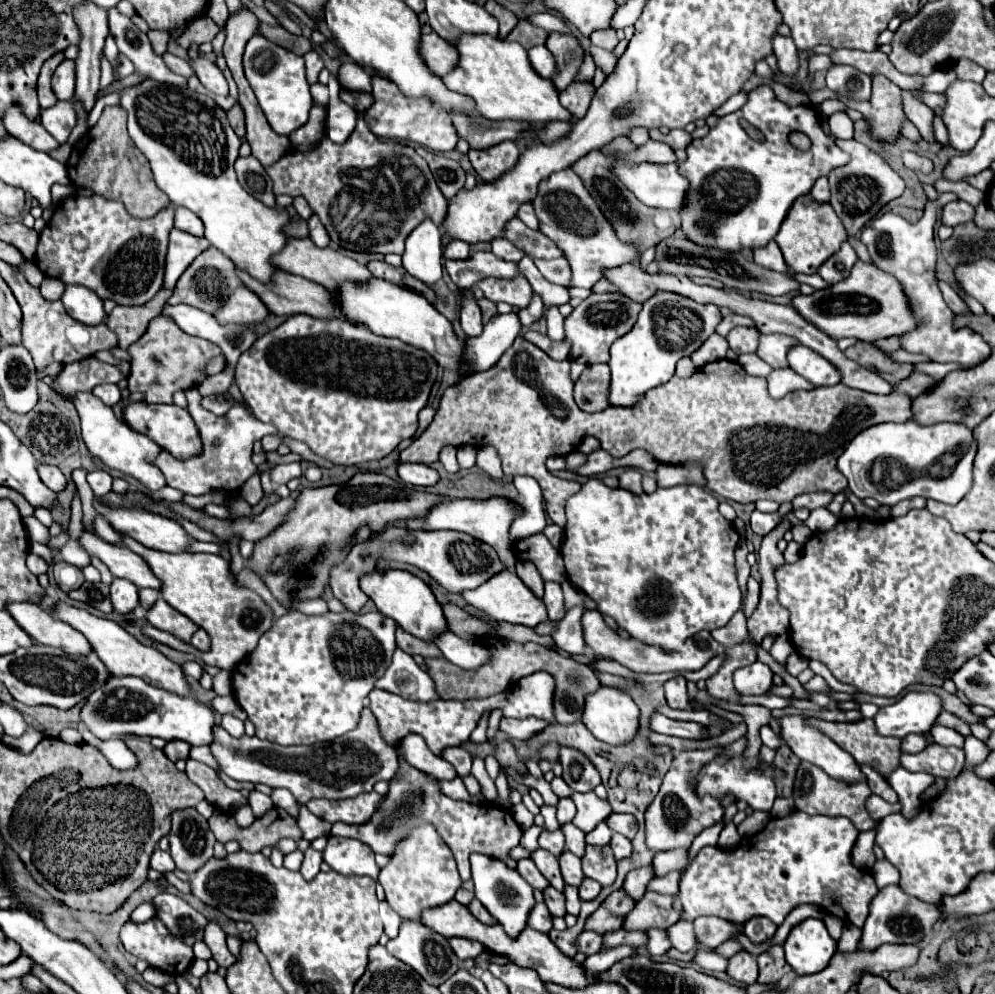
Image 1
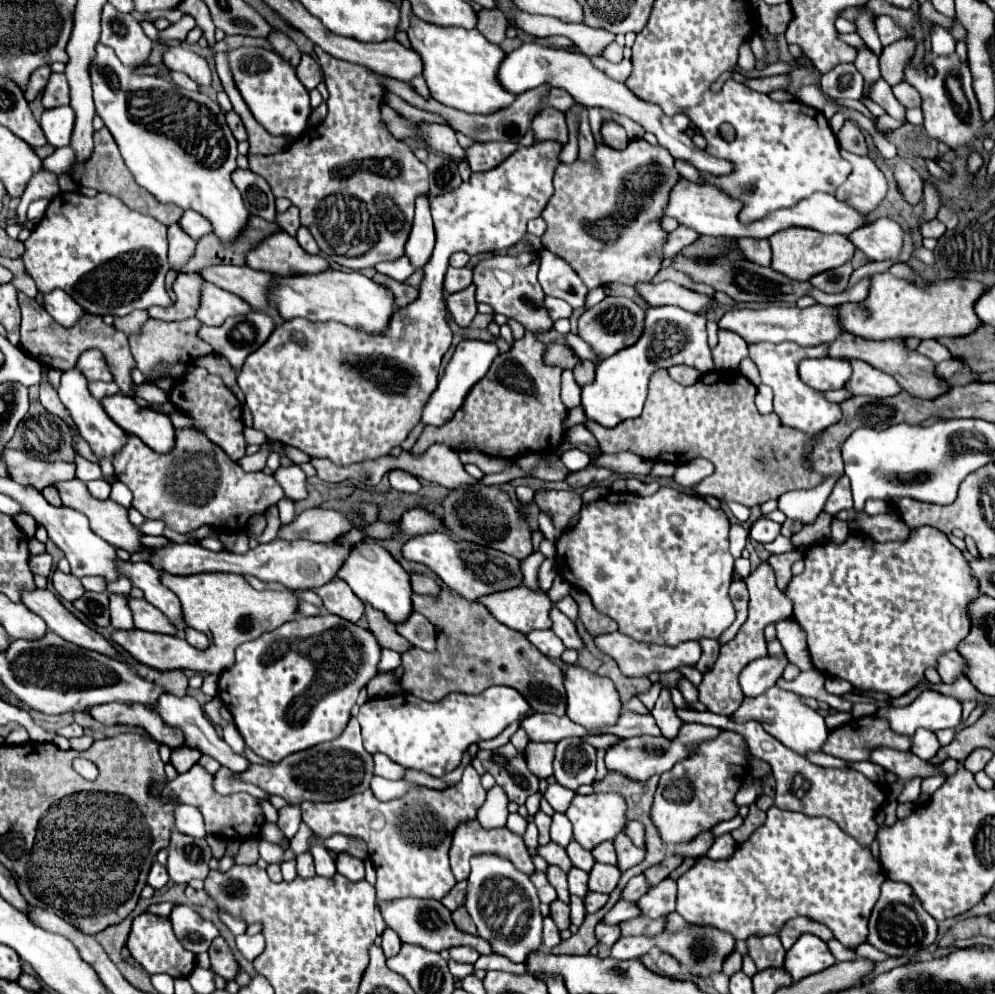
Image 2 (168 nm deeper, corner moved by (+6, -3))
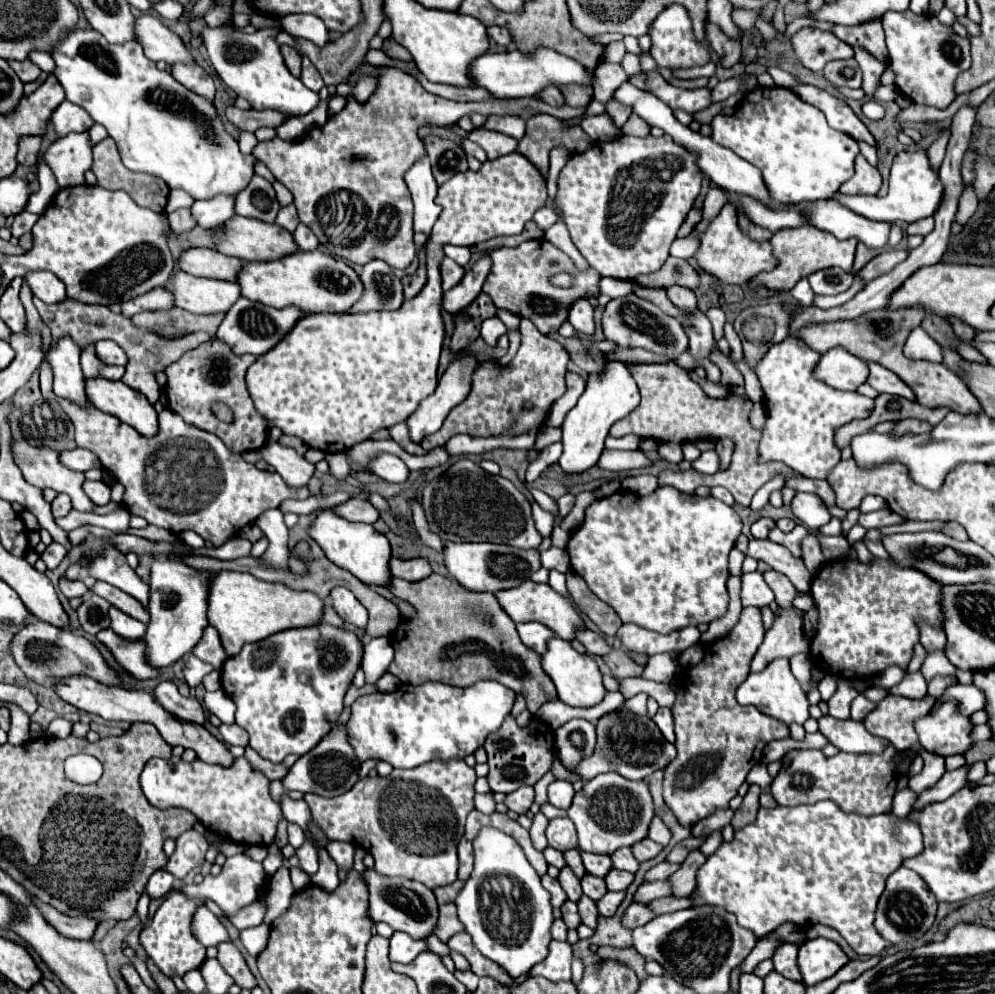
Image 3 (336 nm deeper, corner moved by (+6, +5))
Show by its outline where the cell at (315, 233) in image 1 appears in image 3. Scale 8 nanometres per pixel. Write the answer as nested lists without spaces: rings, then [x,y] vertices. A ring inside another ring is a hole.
[[[300,224],[292,236],[294,236],[300,250],[316,250],[318,248],[318,238],[304,224]]]

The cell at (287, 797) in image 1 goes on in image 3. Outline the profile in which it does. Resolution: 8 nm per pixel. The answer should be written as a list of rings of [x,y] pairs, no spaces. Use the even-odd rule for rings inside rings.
[[[288,824],[288,840],[290,840],[290,844],[292,844],[294,848],[300,848],[302,842],[306,840],[304,830],[302,830],[300,826],[296,826],[296,824]]]

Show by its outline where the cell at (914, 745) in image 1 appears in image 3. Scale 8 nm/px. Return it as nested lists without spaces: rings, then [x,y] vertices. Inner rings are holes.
[[[942,700],[936,710],[928,712],[926,716],[922,716],[922,718],[918,718],[918,720],[914,722],[914,730],[916,730],[916,734],[918,734],[920,744],[922,744],[928,752],[940,754],[940,756],[944,756],[944,758],[946,758],[946,756],[952,756],[952,754],[964,754],[964,752],[968,752],[968,750],[974,746],[974,740],[970,738],[972,728],[974,728],[974,724],[972,724],[970,716],[960,714],[956,700]]]

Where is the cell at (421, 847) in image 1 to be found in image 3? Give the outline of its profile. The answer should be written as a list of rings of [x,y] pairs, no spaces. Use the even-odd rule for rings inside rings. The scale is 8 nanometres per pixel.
[[[462,760],[448,762],[428,762],[412,770],[392,770],[386,778],[362,778],[354,784],[352,790],[334,796],[322,798],[316,794],[306,794],[304,800],[310,806],[312,820],[328,834],[330,840],[352,842],[354,846],[364,848],[376,860],[376,872],[384,876],[404,876],[408,880],[422,882],[428,888],[438,888],[452,884],[458,874],[458,856],[456,846],[464,834],[464,822],[468,812],[474,808],[474,782],[476,772]]]

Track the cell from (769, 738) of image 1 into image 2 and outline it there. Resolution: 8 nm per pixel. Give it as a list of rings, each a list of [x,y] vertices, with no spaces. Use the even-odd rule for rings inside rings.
[[[678,710],[682,722],[702,722],[712,724],[724,730],[734,731],[744,737],[753,756],[766,760],[776,776],[776,798],[774,804],[782,810],[802,812],[808,816],[826,816],[834,820],[846,834],[856,838],[862,846],[870,846],[874,842],[878,824],[876,824],[876,810],[886,800],[886,788],[870,782],[864,774],[856,770],[836,770],[836,768],[822,768],[806,762],[806,758],[792,754],[786,746],[780,746],[776,738],[764,734],[762,725],[756,721],[744,724],[735,723],[728,716],[714,714],[714,712],[694,712],[694,710]]]

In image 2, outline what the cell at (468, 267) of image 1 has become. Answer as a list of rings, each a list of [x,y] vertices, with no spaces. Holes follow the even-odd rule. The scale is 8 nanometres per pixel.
[[[448,268],[446,278],[444,278],[444,290],[448,294],[460,292],[472,284],[472,268]]]

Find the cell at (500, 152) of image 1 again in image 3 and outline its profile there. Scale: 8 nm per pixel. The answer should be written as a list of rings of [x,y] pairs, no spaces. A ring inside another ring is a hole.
[[[478,128],[474,132],[468,134],[468,138],[476,144],[480,144],[488,158],[494,160],[494,158],[500,158],[504,154],[510,154],[510,152],[516,152],[516,146],[518,142],[506,134],[500,134],[500,132],[494,132],[494,130],[486,130],[486,128]]]

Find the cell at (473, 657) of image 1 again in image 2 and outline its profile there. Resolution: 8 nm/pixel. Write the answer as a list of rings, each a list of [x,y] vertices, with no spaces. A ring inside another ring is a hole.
[[[412,614],[406,624],[396,626],[396,630],[412,644],[422,650],[436,650],[436,630],[432,630],[432,624],[426,622],[422,614]]]

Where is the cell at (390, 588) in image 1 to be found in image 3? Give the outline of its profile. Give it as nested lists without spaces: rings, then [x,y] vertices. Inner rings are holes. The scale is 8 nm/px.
[[[332,508],[320,510],[314,522],[308,526],[308,536],[324,550],[326,558],[336,566],[352,572],[364,584],[384,586],[390,580],[390,544],[384,534],[376,532],[370,524],[352,524],[338,516]]]

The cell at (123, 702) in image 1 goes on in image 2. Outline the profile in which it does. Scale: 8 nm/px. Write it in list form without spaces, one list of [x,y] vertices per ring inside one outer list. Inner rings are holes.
[[[162,694],[162,696],[158,698],[158,702],[156,702],[154,706],[148,706],[148,708],[150,708],[152,712],[156,712],[156,714],[164,720],[166,726],[178,728],[178,730],[184,734],[184,742],[186,742],[188,748],[194,748],[194,750],[198,750],[200,754],[212,756],[214,760],[218,760],[222,766],[230,768],[232,772],[242,772],[242,770],[248,768],[250,762],[248,762],[242,754],[234,754],[232,748],[216,734],[212,722],[204,716],[202,706],[198,704],[196,698],[192,696],[182,696],[182,698],[178,698],[178,696],[174,696],[174,694]]]

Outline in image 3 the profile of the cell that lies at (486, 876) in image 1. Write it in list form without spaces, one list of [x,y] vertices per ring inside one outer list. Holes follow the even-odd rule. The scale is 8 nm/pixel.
[[[482,828],[474,840],[474,870],[472,876],[466,880],[464,888],[454,900],[458,908],[458,918],[464,924],[466,932],[472,936],[474,946],[486,956],[488,960],[502,966],[512,978],[518,978],[522,972],[530,970],[536,962],[542,962],[548,954],[548,944],[552,940],[550,926],[554,922],[552,904],[548,890],[540,884],[540,876],[532,870],[530,862],[526,860],[520,844],[494,828]]]

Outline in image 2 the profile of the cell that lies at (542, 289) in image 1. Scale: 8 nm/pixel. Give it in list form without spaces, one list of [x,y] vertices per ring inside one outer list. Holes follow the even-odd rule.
[[[544,296],[544,306],[552,320],[570,318],[570,314],[572,314],[572,306],[560,298],[554,298],[554,296]]]

